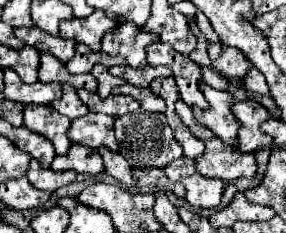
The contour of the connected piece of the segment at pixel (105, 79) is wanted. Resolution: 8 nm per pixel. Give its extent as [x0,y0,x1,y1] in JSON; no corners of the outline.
[94,68,124,98]

